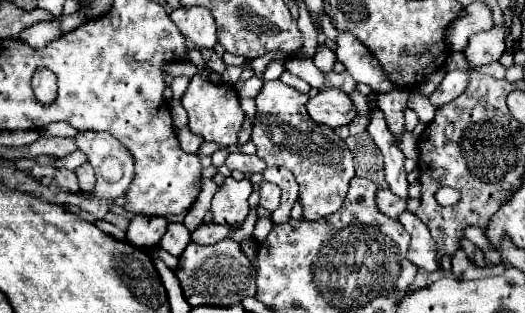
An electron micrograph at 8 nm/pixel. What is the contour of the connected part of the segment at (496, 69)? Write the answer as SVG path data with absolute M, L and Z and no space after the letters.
M496 61L496 63L488 63L488 65L482 65L482 67L478 67L476 71L480 71L480 73L484 73L484 75L490 75L490 77L494 77L494 79L504 79L504 73L506 73L506 69Z

